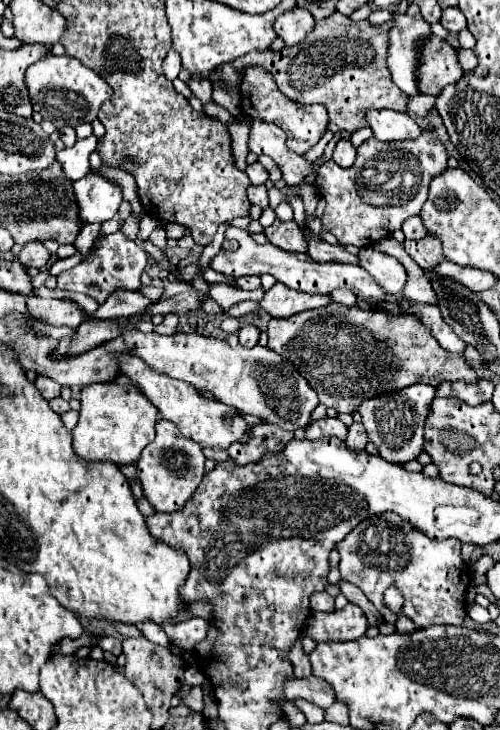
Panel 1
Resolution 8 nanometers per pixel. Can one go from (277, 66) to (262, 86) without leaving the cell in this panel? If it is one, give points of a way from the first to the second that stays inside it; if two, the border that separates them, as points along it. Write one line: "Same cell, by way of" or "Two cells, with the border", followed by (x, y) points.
Two cells, with the border (240, 94), (244, 72), (248, 68), (257, 66), (262, 68), (262, 70), (268, 71), (273, 76), (278, 90), (283, 95), (300, 103)

